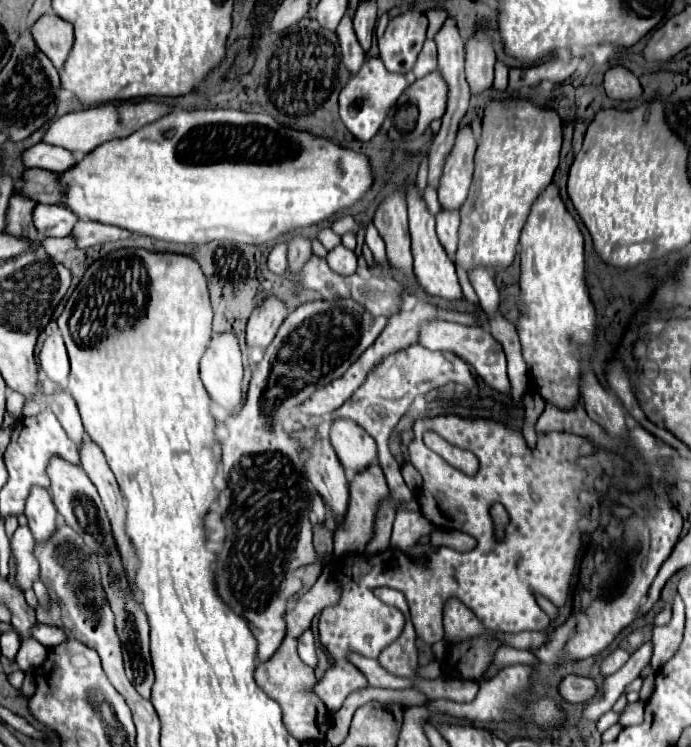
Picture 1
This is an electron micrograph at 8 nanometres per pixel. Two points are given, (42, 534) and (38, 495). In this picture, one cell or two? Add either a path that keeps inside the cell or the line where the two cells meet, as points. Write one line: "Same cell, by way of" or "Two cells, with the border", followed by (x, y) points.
Same cell, by way of (46, 510)

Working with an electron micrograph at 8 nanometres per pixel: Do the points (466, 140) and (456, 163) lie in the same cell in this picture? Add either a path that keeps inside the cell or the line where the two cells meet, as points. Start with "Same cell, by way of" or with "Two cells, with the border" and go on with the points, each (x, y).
Same cell, by way of (458, 152)

